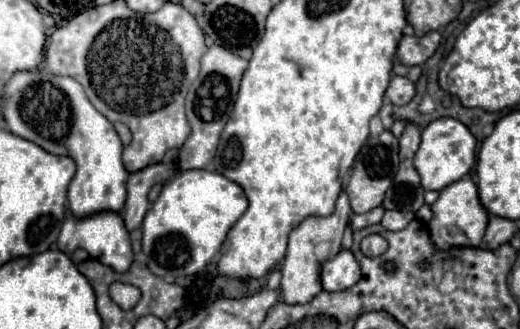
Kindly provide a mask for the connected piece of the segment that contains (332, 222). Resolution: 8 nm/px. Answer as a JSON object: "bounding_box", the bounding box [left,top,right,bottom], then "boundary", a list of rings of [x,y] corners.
{"bounding_box":[280,190,352,304],"boundary":[[[342,190],[338,200],[336,200],[336,210],[330,216],[324,216],[324,218],[306,218],[298,228],[294,228],[290,232],[288,252],[286,252],[286,258],[282,262],[282,284],[280,284],[282,302],[286,302],[286,304],[306,304],[316,294],[322,292],[320,264],[326,262],[328,258],[336,256],[336,252],[340,252],[340,242],[342,242],[344,228],[348,226],[350,212],[352,210],[350,210],[348,194]]]}

